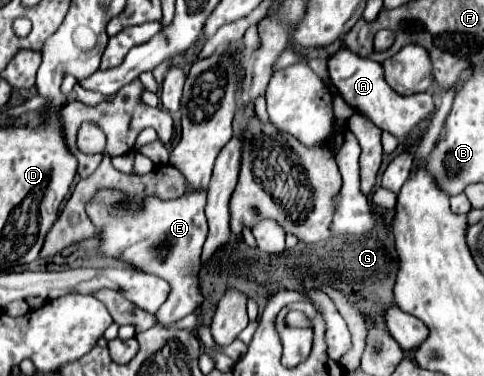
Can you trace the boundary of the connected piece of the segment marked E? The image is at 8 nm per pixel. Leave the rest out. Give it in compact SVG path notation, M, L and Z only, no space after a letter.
M191 189L171 201L145 199L143 209L135 215L123 207L123 199L125 197L117 191L99 191L97 199L89 203L89 217L101 227L101 251L131 261L141 271L169 281L171 293L155 317L159 325L173 325L197 307L195 293L199 293L199 283L193 279L193 271L197 271L197 259L201 257L201 247L207 239L207 189Z

